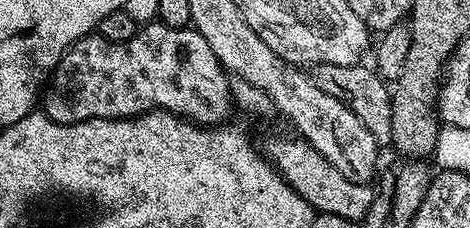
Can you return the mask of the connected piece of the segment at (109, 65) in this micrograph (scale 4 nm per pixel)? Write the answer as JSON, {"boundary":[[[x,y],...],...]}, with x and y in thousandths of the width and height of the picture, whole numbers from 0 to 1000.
{"boundary":[[[326,92],[300,114],[289,154],[277,162],[277,180],[228,189],[211,145],[198,145],[181,154],[177,171],[168,171],[162,193],[147,206],[145,228],[128,254],[128,276],[119,289],[117,311],[111,316],[98,368],[98,395],[89,417],[89,487],[91,500],[102,504],[126,539],[172,539],[194,522],[285,522],[291,504],[309,504],[315,487],[362,487],[368,504],[385,509],[419,548],[457,557],[483,544],[491,526],[485,518],[491,513],[494,487],[498,491],[498,382],[491,360],[485,368],[485,342],[489,342],[487,316],[464,268],[464,250],[455,250],[447,193],[438,180],[438,162],[430,162],[430,145],[421,145],[406,114],[355,118],[351,101]]]}

